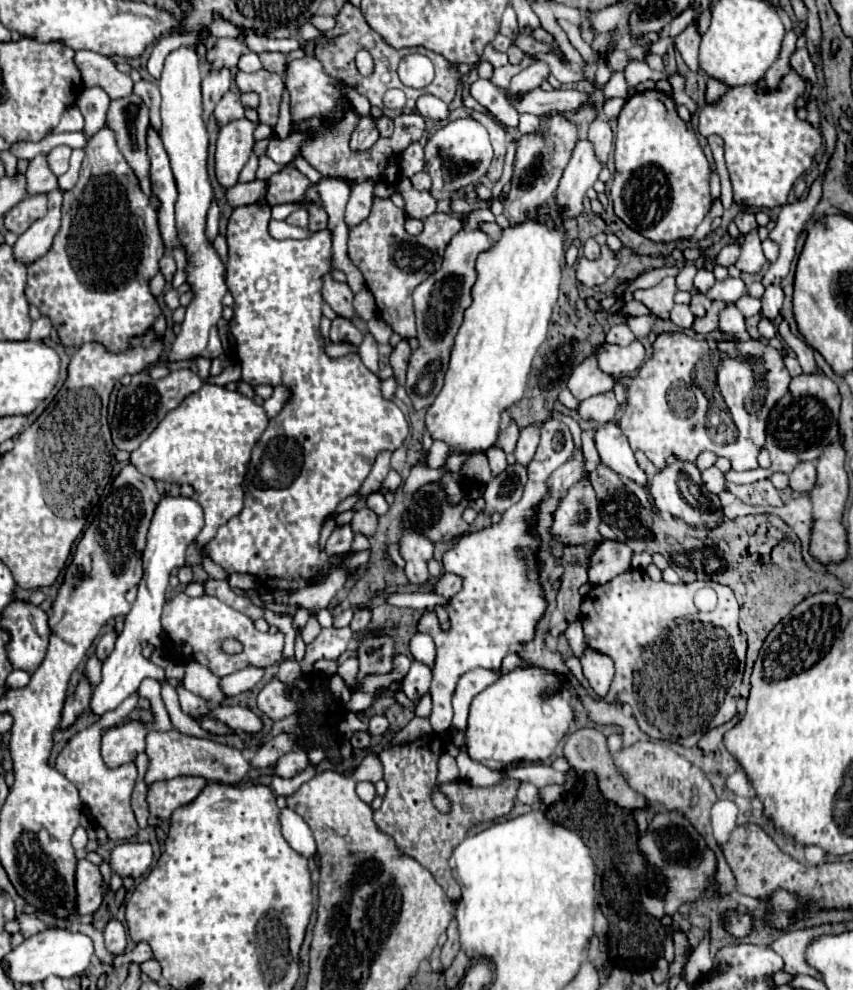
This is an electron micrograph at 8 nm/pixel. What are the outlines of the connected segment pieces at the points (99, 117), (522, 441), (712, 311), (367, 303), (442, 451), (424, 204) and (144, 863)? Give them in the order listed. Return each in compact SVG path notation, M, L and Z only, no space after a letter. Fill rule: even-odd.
M90 87L84 89L78 95L76 105L80 107L86 125L84 125L84 135L86 139L90 139L92 135L96 135L96 131L100 131L100 127L106 125L106 109L108 109L110 97L102 87Z
M530 425L530 427L522 429L516 451L514 451L516 463L528 467L528 463L532 461L532 455L536 453L538 441L540 441L540 425Z
M714 301L712 303L712 307L708 309L708 313L706 313L706 317L702 317L702 319L696 319L694 321L694 331L696 333L702 333L702 335L706 335L706 333L710 333L710 331L714 331L716 327L718 327L718 311L724 307L726 303L720 303L720 301Z
M362 289L360 293L356 293L352 305L354 305L356 315L364 321L368 321L376 315L376 301L374 301L374 295L368 289Z
M434 441L434 445L430 447L430 453L428 453L428 465L430 467L438 467L438 463L442 463L446 459L446 443L442 441Z
M400 177L394 187L406 201L404 211L408 217L416 217L420 221L426 221L426 217L436 213L436 199L432 199L432 195L428 191L416 191L408 177Z
M122 843L110 853L110 869L122 879L142 877L152 863L152 847L148 843Z

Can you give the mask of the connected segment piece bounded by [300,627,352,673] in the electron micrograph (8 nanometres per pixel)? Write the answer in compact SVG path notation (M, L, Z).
M346 627L346 629L322 629L320 635L306 645L306 655L304 659L300 661L300 667L304 673L312 671L314 663L320 661L320 659L338 659L346 649L348 649L348 643L352 639L352 631Z

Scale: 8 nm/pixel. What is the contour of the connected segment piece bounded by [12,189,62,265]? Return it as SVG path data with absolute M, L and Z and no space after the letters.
M54 189L52 193L48 193L48 215L32 223L32 227L28 227L28 231L24 231L12 247L14 259L18 263L32 265L48 251L54 235L60 229L60 205L62 205L62 191Z

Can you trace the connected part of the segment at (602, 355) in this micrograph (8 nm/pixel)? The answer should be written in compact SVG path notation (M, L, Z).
M632 341L626 347L600 343L594 349L594 355L598 359L598 367L606 375L620 377L620 375L628 375L628 373L636 371L642 365L642 361L644 361L646 351L644 351L644 347L638 341Z

